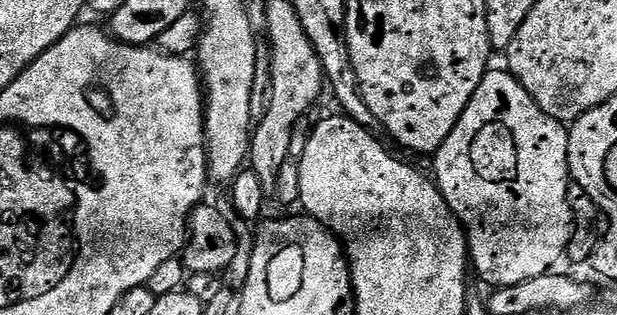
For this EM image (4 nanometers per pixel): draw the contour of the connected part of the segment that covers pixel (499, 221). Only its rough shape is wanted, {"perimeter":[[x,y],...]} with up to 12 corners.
{"perimeter":[[489,70],[434,153],[475,275],[549,275],[568,128]]}

